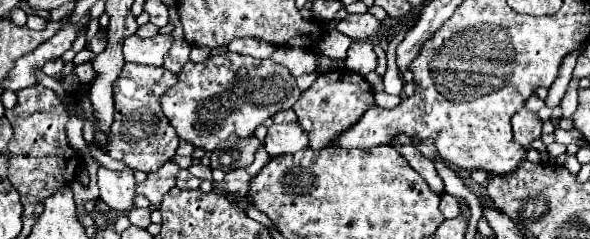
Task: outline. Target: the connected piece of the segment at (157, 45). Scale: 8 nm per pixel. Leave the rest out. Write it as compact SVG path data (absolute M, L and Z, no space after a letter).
M134 34L124 40L124 58L126 58L126 62L134 62L134 64L162 66L164 56L168 54L172 44L174 44L172 34L168 34L168 36L158 34L148 40L142 40Z

